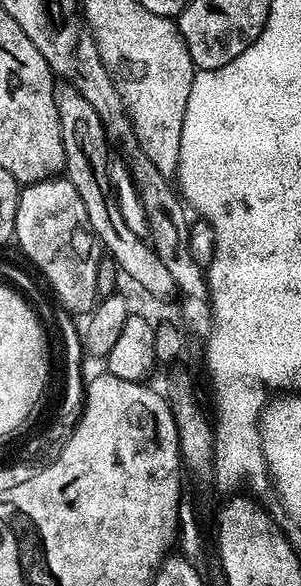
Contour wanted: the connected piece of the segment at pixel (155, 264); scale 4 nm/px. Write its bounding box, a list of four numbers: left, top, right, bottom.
[55,79,179,301]

